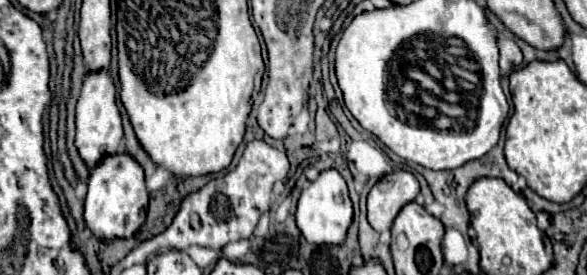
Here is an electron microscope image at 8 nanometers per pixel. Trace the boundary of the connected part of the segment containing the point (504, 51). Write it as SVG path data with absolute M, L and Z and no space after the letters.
M497 34L497 46L499 46L499 66L501 66L501 72L511 72L515 70L521 60L523 60L523 54L519 50L519 46L515 44L515 40L511 38L505 38L503 34Z

